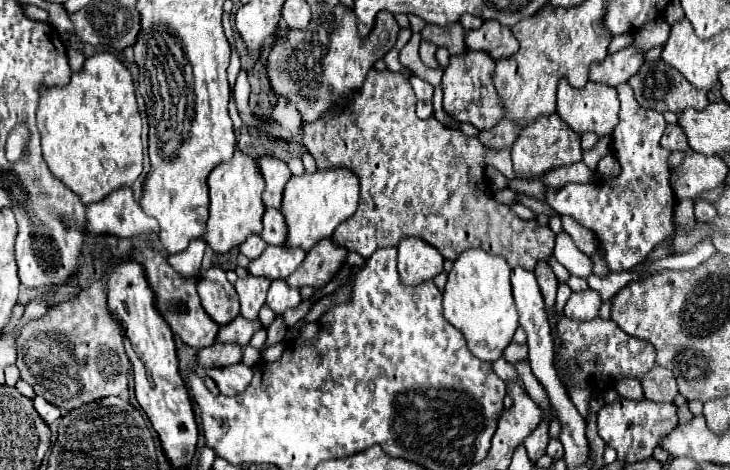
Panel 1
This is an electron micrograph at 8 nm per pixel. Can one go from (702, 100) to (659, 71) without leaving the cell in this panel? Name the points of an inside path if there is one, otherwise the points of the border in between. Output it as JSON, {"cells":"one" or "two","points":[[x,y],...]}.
{"cells":"one","points":[[677,94]]}

